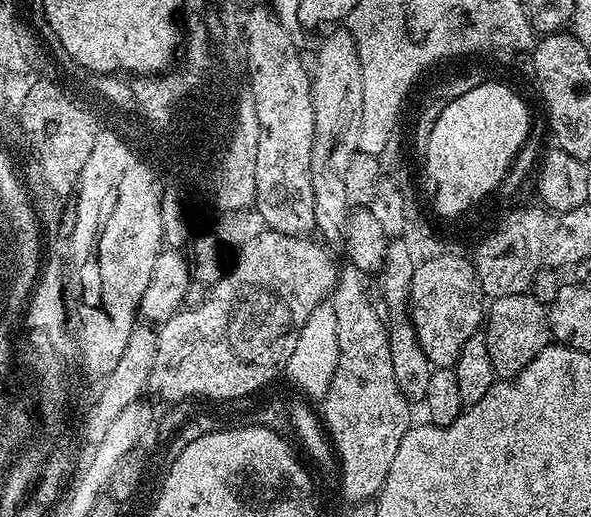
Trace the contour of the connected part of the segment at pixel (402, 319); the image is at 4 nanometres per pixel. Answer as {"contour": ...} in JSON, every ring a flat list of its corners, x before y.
{"contour":[[397,239,389,240,386,259,379,278,381,277,382,299,386,305,384,311,388,320,388,344,390,345,391,360,393,362,394,379,398,384,399,391,403,393,410,403,423,402,433,373,431,363,422,351,409,317,410,284,415,272,416,267,412,265,405,244]]}

